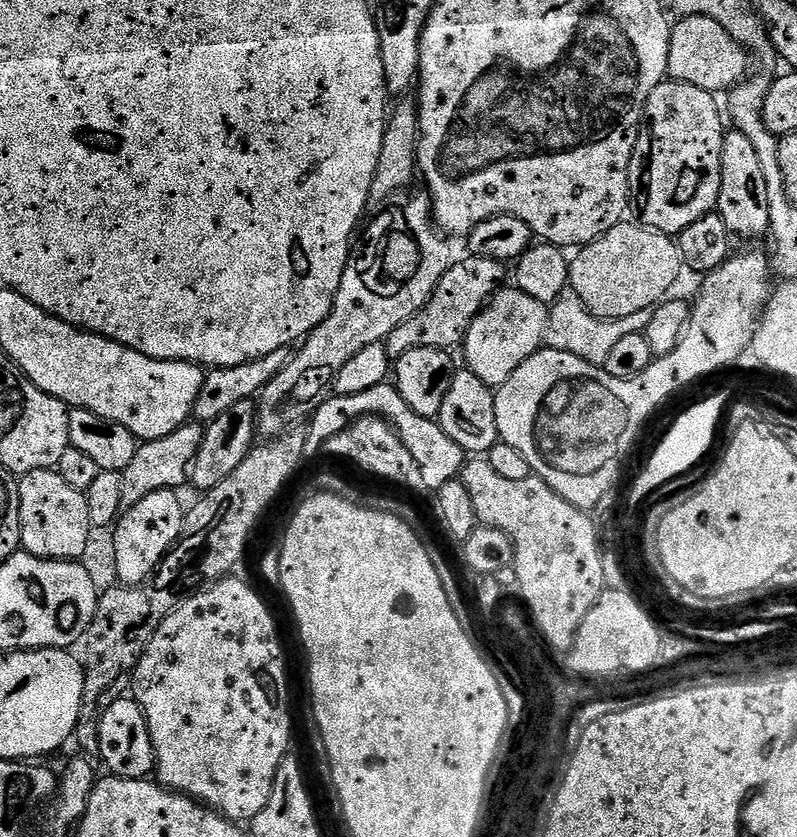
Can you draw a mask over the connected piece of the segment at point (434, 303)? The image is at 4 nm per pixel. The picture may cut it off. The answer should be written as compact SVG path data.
M471 254L465 257L465 260L453 259L427 302L388 335L386 347L389 357L395 358L419 348L456 350L463 345L464 335L470 330L476 315L505 283L506 271L505 265L499 264L494 258L478 258Z

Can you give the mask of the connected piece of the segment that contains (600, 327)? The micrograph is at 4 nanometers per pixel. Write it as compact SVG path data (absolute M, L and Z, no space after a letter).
M571 286L564 288L562 294L548 309L548 329L544 335L544 343L554 350L562 350L566 354L574 354L574 358L582 358L582 362L590 362L603 366L606 358L614 350L615 344L626 334L643 332L646 326L650 326L652 309L638 310L638 314L630 314L630 318L598 318L578 298L578 294Z

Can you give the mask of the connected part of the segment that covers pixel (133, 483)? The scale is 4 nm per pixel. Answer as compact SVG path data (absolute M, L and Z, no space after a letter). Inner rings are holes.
M199 423L183 424L178 430L166 434L166 438L145 440L137 447L130 466L122 472L122 509L127 510L138 506L146 494L154 494L163 488L180 490L190 480L192 463L202 446L204 428Z

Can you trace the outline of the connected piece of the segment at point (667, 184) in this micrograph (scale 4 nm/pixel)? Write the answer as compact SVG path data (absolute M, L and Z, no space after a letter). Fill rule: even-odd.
M668 78L644 103L644 118L628 171L628 190L644 227L676 238L686 226L714 211L722 182L726 131L726 120L716 100L713 93L698 90L698 86Z

